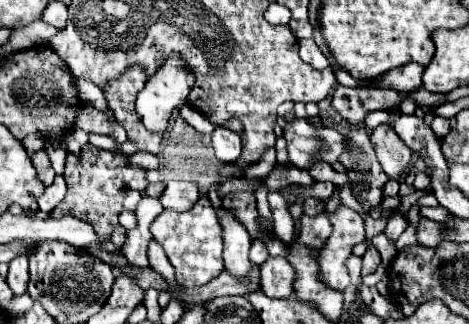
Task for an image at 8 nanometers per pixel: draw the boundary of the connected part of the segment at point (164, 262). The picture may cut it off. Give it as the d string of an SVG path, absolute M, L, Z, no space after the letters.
M152 239L147 252L150 266L159 272L172 288L178 288L179 285L175 279L174 268L165 256L161 245Z

